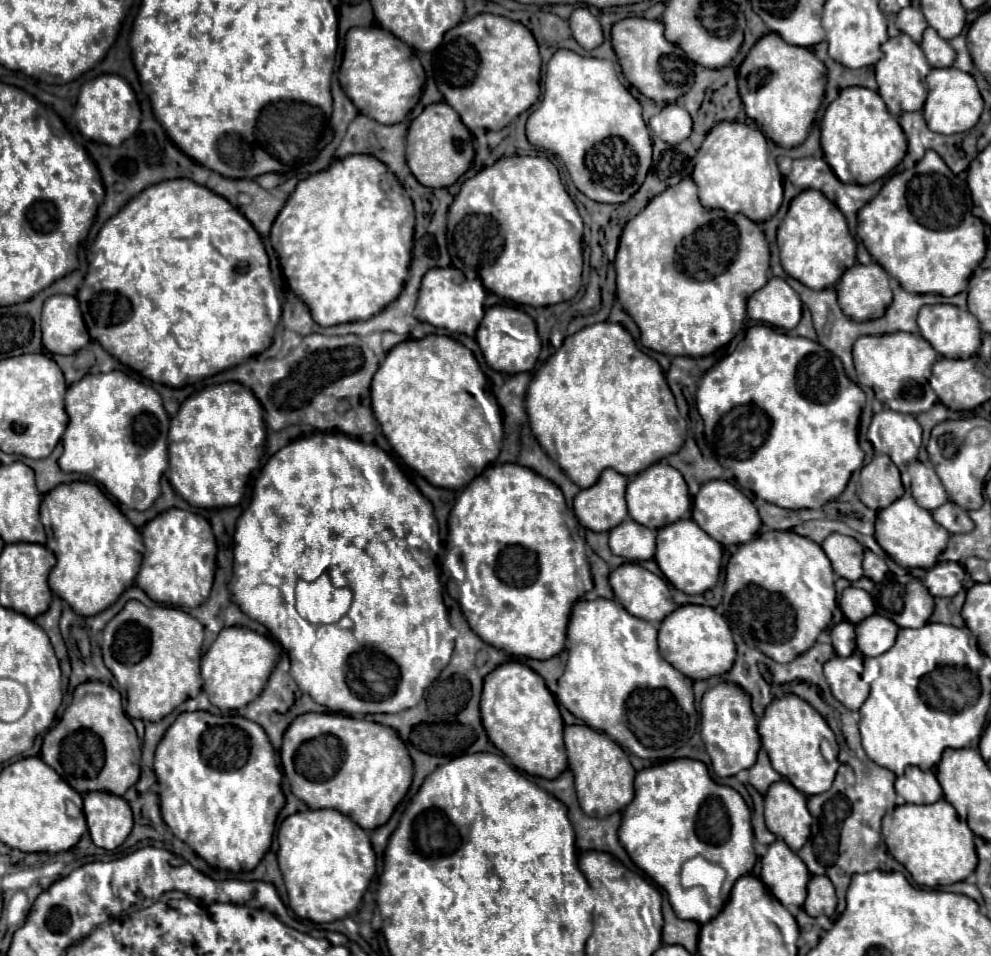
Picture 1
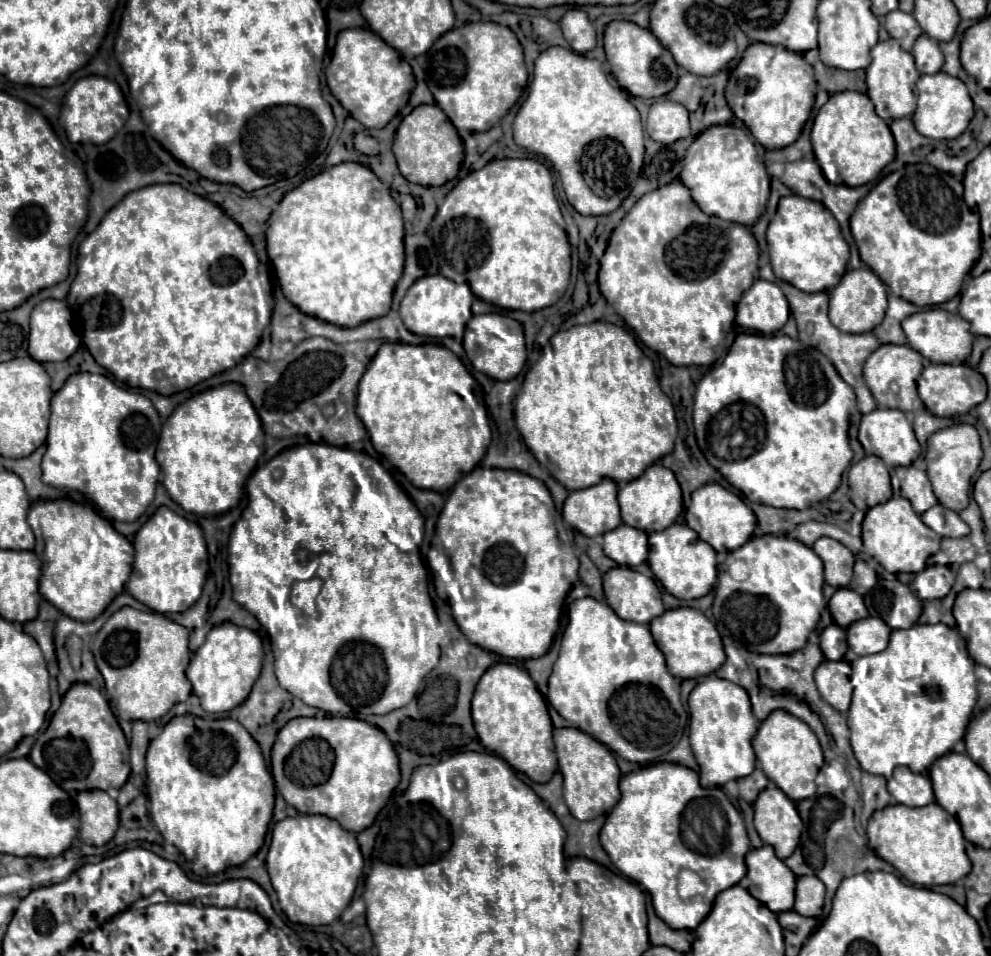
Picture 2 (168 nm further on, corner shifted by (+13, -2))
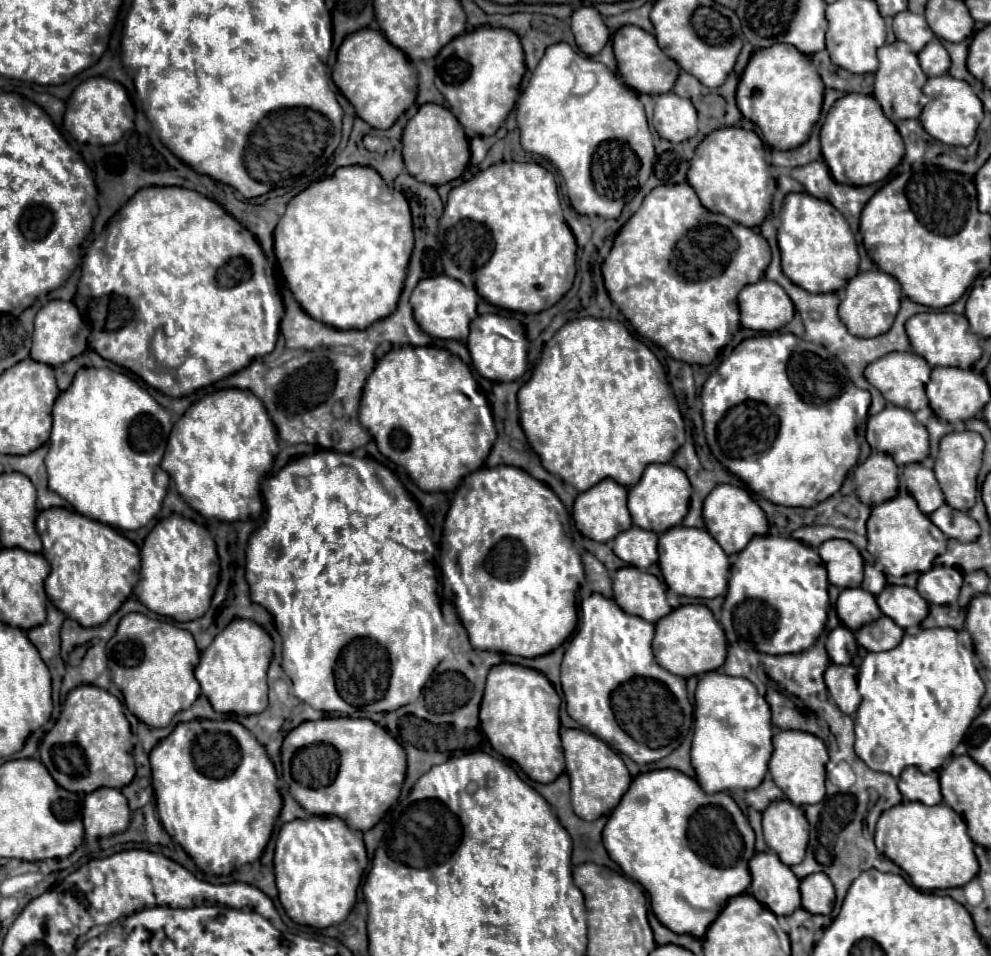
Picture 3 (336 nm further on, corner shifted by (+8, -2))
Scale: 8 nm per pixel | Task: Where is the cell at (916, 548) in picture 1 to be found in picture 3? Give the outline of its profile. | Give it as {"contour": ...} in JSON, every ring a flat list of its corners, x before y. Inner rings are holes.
{"contour":[[905,490,893,500,887,500,885,504,873,508,867,520,867,540,867,550,891,576,927,572,933,566,933,560,947,548,947,536,917,508,917,502]]}

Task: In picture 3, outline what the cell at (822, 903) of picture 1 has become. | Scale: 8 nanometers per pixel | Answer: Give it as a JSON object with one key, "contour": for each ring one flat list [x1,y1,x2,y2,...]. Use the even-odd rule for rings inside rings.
{"contour":[[809,874,801,880,801,906,813,914,829,914,835,902,835,890,827,874]]}

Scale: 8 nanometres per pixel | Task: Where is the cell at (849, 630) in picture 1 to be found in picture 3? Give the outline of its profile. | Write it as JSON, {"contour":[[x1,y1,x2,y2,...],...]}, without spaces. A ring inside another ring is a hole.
{"contour":[[837,626,827,638,827,652,831,662,835,664,851,664,855,648,857,648,855,636,845,626]]}

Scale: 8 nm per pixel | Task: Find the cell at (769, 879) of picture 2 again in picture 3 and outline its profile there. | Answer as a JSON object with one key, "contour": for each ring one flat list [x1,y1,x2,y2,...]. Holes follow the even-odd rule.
{"contour":[[773,850,757,852,749,860,749,870,753,876,751,894,775,916,793,914,801,906,799,878,789,866,781,864]]}

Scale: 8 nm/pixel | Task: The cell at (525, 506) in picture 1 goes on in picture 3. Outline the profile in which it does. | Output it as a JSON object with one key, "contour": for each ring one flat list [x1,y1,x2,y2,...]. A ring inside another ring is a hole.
{"contour":[[497,466,497,468,479,468,477,472,469,474,463,478,461,486,455,492,453,504,445,516,443,534,440,542,441,564,440,570,442,580,445,585,451,588,451,596,455,596,453,604,457,608,457,614,463,622,463,626,469,632,469,640,475,648,479,650,493,650,493,652,503,652,503,654,513,654,513,656,523,656,523,658,537,658,543,654,549,654,557,646,561,646,567,636,575,630,577,626,577,608,575,608,576,593,582,584,577,582,577,578,571,572,569,560,571,560,571,541,563,532,561,519,566,518,567,511,563,503,551,488,533,476,529,476,521,468,513,466]]}

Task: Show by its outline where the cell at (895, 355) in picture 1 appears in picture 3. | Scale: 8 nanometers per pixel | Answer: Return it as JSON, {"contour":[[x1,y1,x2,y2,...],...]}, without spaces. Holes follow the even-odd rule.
{"contour":[[889,352,865,368,865,378,883,394,887,402,901,408,909,408,911,412,927,406,925,384,929,382,929,374,931,366,915,352]]}

